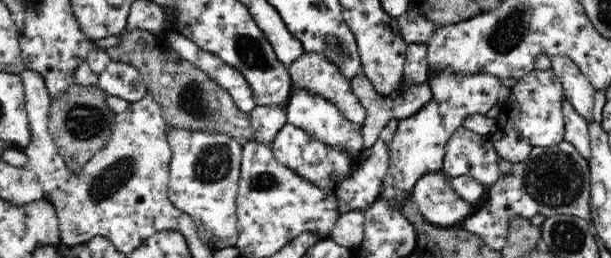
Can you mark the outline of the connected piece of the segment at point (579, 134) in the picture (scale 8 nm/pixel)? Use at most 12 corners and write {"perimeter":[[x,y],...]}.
{"perimeter":[[562,99],[567,141],[590,165],[587,120]]}

